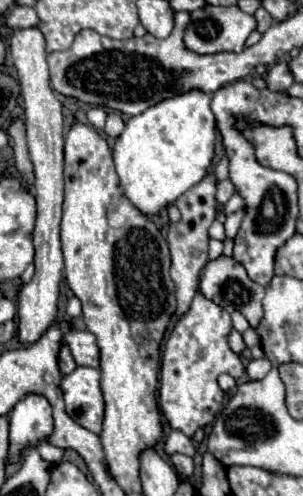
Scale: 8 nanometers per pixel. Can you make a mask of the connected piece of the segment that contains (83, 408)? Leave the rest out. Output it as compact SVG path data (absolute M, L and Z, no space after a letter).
M78 366L62 378L66 412L86 430L100 434L104 420L104 400L100 392L100 370Z

